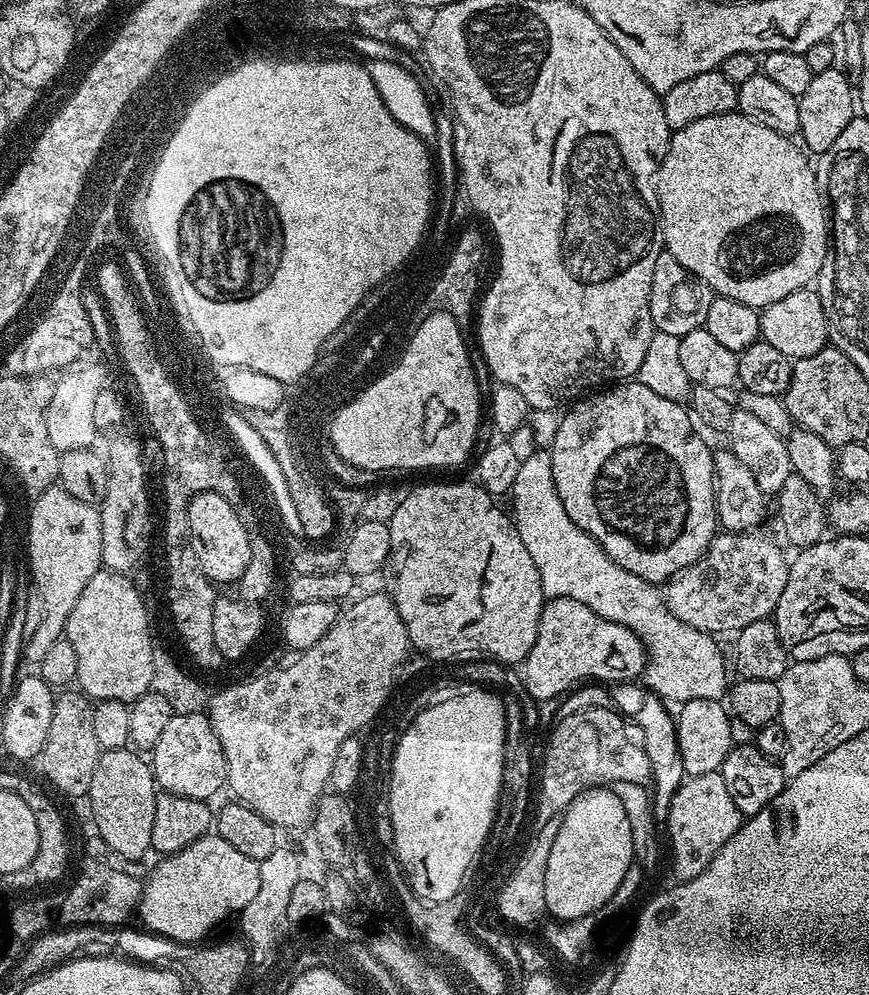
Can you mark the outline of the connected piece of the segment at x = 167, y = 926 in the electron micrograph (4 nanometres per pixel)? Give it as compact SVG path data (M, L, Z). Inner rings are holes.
M205 834L198 838L190 846L186 846L181 852L174 852L163 857L164 860L144 881L144 893L140 896L138 905L139 923L147 931L157 935L166 936L169 940L179 942L184 946L192 946L203 941L211 928L216 928L228 915L239 913L248 904L250 898L258 890L260 881L260 865L248 858L241 851L236 850L228 841L224 841L220 835ZM184 868L184 880L176 880L168 885L168 875L176 876Z

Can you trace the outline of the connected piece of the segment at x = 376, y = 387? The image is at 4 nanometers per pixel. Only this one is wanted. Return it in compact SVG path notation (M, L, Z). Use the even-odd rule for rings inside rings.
M450 314L432 316L429 324L420 327L410 338L404 364L391 371L388 380L368 384L361 396L347 401L342 410L331 417L334 452L337 457L357 460L367 472L388 472L391 468L452 468L472 456L472 447L482 423L482 390L476 384L468 357L469 345L464 344L462 325Z

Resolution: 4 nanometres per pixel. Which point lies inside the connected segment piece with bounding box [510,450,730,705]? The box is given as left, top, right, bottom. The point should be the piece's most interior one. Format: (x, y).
(684, 663)

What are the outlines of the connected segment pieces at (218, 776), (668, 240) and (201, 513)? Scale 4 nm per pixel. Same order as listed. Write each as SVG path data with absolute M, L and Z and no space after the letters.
M203 711L172 715L164 733L150 750L150 763L157 785L163 791L182 798L211 801L212 795L228 783L226 754L222 754L212 723Z
M738 110L714 114L710 118L698 118L698 122L690 122L690 126L675 129L664 160L656 171L656 193L660 203L660 235L664 237L664 248L670 254L674 254L674 258L678 258L678 262L682 262L682 266L686 266L690 274L704 280L715 295L725 296L734 302L742 302L757 310L770 306L770 302L786 298L786 294L794 294L794 290L809 287L825 271L826 261L830 256L830 216L826 211L821 181L820 184L816 181L817 169L815 167L812 169L808 165L807 158L809 159L795 139L770 130L770 126L762 126L762 122L754 122Z
M197 493L188 506L188 531L198 549L200 566L206 578L217 586L235 585L250 563L250 538L234 506L220 493Z

